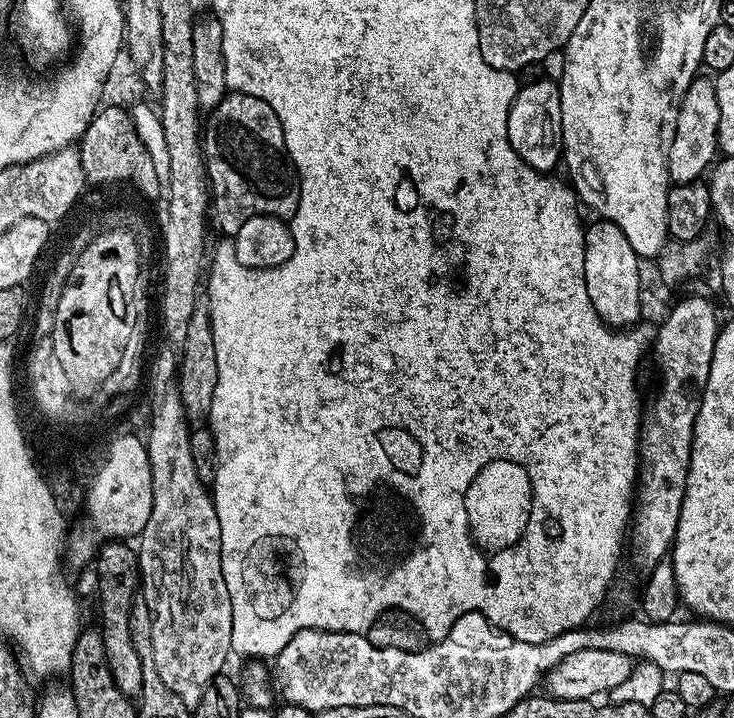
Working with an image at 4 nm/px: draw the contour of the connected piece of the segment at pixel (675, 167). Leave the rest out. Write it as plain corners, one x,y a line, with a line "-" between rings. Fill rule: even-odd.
697,78
688,87
680,103
680,113
674,130
674,142
670,146
668,155
668,179
672,184
690,184
699,181
713,167
718,156
717,134
718,94
716,85
711,79

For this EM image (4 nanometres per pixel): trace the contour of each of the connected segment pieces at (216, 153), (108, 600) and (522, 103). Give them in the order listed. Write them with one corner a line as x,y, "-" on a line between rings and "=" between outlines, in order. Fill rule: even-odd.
229,91
218,102
216,108
211,109
207,113
206,119
202,124
202,147
204,149
204,171
208,177
208,187
210,189
210,208
216,212
216,224
221,228
221,233
235,234
242,226
242,222
246,222
255,216
279,216
281,218
291,217
298,206
298,198
300,197
300,181
296,178
296,168
292,165
292,159
288,157
286,150
286,142
282,134
282,126
278,122
278,114
274,114
274,110
270,110
270,106
262,98
254,98
245,92
=
110,540
96,554
96,592
100,595
100,624
98,631
104,647
104,661
110,670
110,678
114,678
114,686
122,690
129,698
139,697
142,690
142,658
138,658
138,650
134,650
134,642
130,638
130,618
132,603
138,599
141,591
140,558
135,547
122,540
=
555,79
536,80
517,91
508,111
508,141
510,146
536,172
553,171
555,164
562,160
564,143
562,142
562,102
560,85

